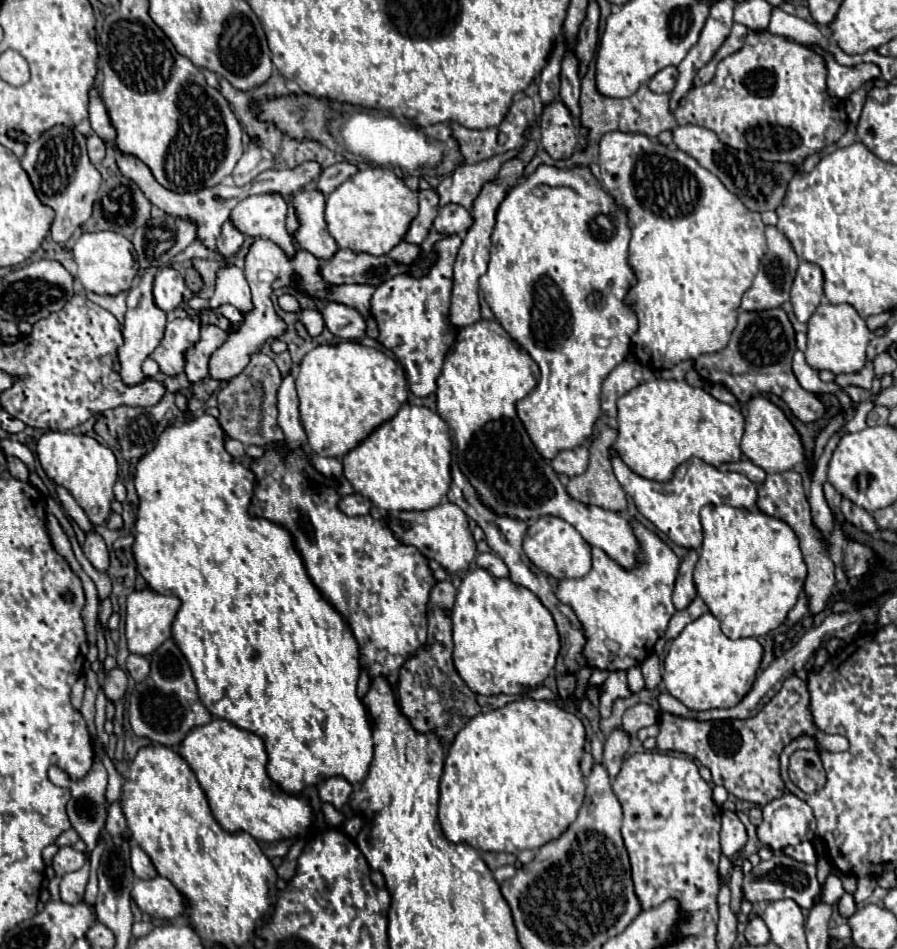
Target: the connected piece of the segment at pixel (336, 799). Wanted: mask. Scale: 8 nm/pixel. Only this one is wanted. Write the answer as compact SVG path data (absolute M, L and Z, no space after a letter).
M329 777L329 779L321 781L317 787L319 787L321 801L333 803L337 809L341 809L343 803L349 801L349 795L353 791L351 783L347 779L343 779L343 777Z

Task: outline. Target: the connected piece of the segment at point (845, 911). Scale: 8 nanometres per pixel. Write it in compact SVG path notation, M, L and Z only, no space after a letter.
M845 893L841 899L839 899L839 903L837 903L837 911L839 911L839 915L841 917L851 917L855 911L857 911L857 907L855 907L855 901L853 901L853 895L849 895L849 893Z

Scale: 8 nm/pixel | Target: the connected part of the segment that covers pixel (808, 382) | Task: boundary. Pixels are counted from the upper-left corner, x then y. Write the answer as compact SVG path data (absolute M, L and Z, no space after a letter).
M797 351L793 355L793 373L795 373L795 377L797 377L797 381L801 383L803 389L807 389L811 393L817 393L817 395L821 395L822 393L834 394L844 407L857 408L858 405L851 401L845 391L835 382L823 383L819 379L819 373L807 365L805 355L801 351Z

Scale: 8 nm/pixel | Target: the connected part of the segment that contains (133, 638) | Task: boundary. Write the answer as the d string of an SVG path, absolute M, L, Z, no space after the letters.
M151 589L133 591L127 597L127 617L125 617L125 637L127 647L135 655L151 655L163 641L171 637L171 623L179 611L181 601L173 595L161 595Z

